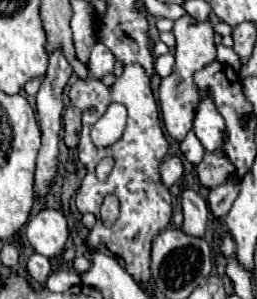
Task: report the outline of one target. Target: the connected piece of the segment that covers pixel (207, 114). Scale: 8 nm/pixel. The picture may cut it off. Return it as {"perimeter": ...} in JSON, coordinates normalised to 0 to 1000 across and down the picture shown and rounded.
{"perimeter":[[[774,304],[774,318],[782,331],[759,358],[751,438],[805,505],[852,505],[875,472],[875,405],[852,385],[821,318],[805,304]]]}

